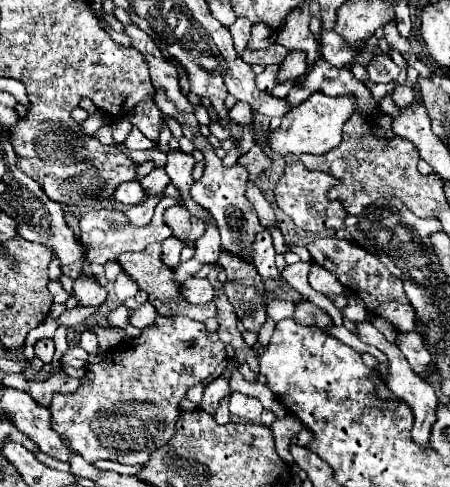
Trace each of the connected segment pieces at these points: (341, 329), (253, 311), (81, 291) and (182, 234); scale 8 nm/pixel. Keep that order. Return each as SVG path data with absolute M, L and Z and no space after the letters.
M334 326L332 330L328 330L327 332L339 339L342 343L356 350L358 353L369 353L378 358L379 363L388 364L387 357L384 353L372 345L363 343L357 335L346 329L344 326Z
M220 248L218 262L228 274L224 282L230 304L234 306L240 324L246 330L260 330L266 322L266 306L264 306L264 282L254 266L250 266L244 258L236 254L228 254L228 250Z
M84 276L74 278L72 292L82 306L100 306L108 296L106 286L102 286L96 278L84 278Z
M174 206L168 208L164 214L166 226L170 226L172 234L182 240L186 246L194 246L196 240L206 232L206 224L198 218L194 218L186 208Z

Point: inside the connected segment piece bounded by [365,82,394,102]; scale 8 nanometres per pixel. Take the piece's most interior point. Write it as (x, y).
(378, 90)

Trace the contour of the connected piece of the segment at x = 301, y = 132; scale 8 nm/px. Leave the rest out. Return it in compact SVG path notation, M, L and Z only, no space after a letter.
M320 92L312 94L306 102L302 102L300 106L292 108L284 118L280 128L276 130L268 130L266 134L266 142L268 146L280 154L280 156L300 156L300 154L326 154L332 148L336 148L342 140L342 126L346 124L346 120L354 114L354 98L350 96L340 96L340 98L330 98L324 96Z

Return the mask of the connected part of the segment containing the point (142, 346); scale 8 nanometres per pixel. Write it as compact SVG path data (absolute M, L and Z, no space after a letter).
M158 316L156 322L154 322L152 326L142 328L142 332L140 332L136 338L132 338L126 346L120 344L118 348L110 350L102 362L90 364L90 366L86 368L86 374L84 374L84 378L82 378L82 384L80 384L74 392L68 392L68 394L54 394L54 396L52 396L52 402L50 402L50 406L48 406L48 410L50 410L50 426L52 426L52 430L54 430L58 436L66 438L66 440L70 442L72 450L76 450L86 462L112 460L112 462L120 462L120 464L128 464L128 466L146 464L146 462L150 460L152 450L158 450L160 446L168 444L170 438L172 438L172 434L176 434L176 422L178 422L178 418L180 418L180 402L184 400L186 392L188 392L194 384L200 384L200 382L204 382L210 374L214 374L214 370L218 368L218 364L224 362L224 360L226 360L224 344L220 342L218 334L208 332L206 326L204 326L202 322L196 322L196 320L186 318L186 316L174 316L174 318Z

